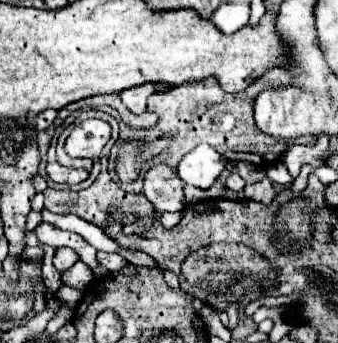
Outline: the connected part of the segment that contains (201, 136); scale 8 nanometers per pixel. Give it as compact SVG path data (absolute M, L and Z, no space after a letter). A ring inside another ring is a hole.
M270 70L266 76L252 82L240 94L222 92L222 88L218 86L218 82L214 78L202 80L202 82L186 82L182 86L176 86L176 88L170 88L170 90L164 90L164 92L154 92L148 98L148 112L156 112L160 122L158 122L156 128L150 128L150 130L129 130L128 126L122 122L117 110L106 106L107 109L104 111L113 116L119 124L119 140L112 147L109 155L108 172L111 178L115 183L120 184L115 172L115 162L119 146L122 141L126 140L126 137L129 139L142 137L152 140L158 138L158 136L172 134L172 146L164 154L147 160L139 178L132 185L126 185L126 192L129 193L142 194L144 174L152 165L166 164L176 172L176 166L178 166L180 158L184 158L184 154L188 150L196 148L202 142L210 144L218 154L222 154L226 160L232 160L232 162L248 162L248 164L254 164L254 166L260 166L260 168L266 168L266 166L274 164L276 160L280 160L282 150L288 145L281 140L274 145L274 148L270 146L272 138L268 134L262 134L262 130L258 130L258 126L254 122L254 100L258 98L260 92L272 90L272 88L278 88L278 86L288 86L290 82L292 82L290 74L280 72L280 70ZM232 152L236 152L238 156L232 156Z

